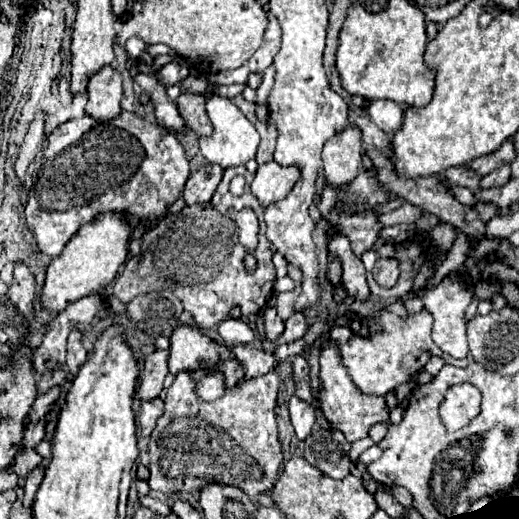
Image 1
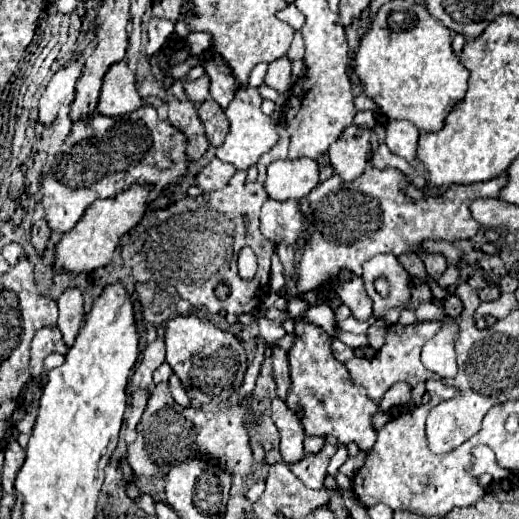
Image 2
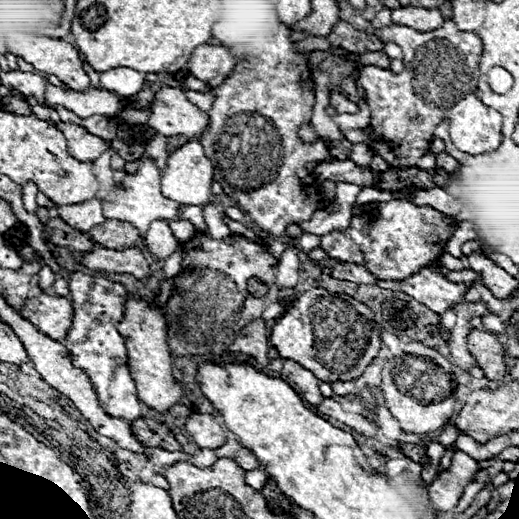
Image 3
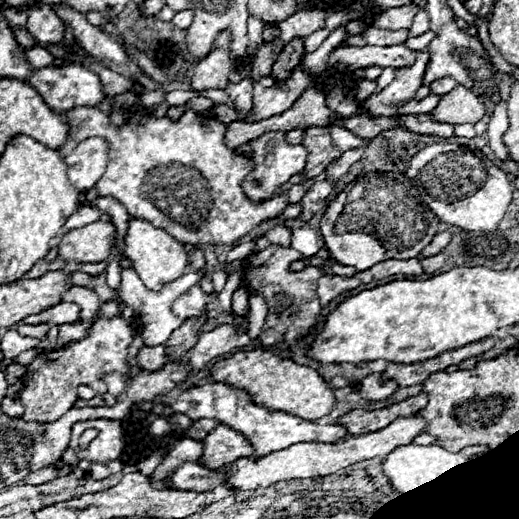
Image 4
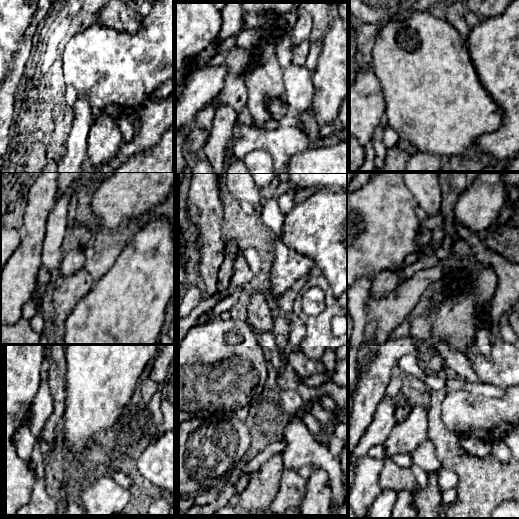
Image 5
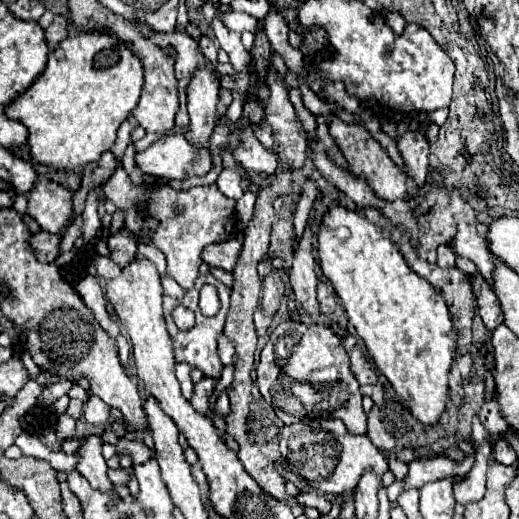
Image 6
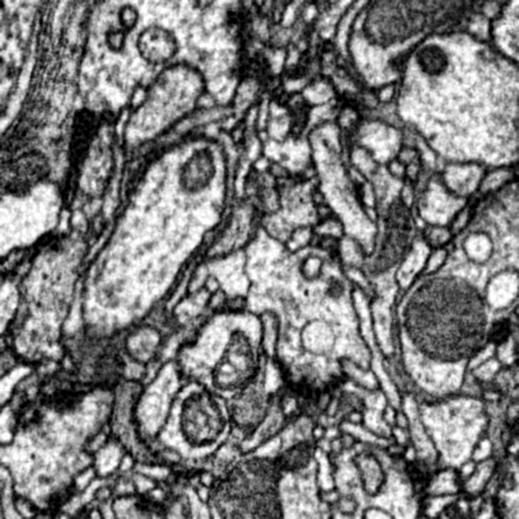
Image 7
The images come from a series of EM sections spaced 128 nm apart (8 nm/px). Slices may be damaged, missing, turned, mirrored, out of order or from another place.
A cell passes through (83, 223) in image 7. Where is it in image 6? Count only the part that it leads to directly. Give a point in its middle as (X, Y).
(445, 259)

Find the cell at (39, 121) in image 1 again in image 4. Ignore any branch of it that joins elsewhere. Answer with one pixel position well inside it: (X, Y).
(136, 495)

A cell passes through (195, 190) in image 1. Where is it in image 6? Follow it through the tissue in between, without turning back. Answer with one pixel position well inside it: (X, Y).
(255, 157)

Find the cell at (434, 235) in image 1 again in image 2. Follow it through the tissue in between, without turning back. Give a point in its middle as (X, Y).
(436, 264)

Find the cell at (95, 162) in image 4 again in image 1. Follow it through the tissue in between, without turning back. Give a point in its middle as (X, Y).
(387, 116)

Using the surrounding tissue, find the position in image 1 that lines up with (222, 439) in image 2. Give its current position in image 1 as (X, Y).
(240, 442)

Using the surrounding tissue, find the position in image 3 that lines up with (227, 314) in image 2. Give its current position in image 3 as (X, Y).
(287, 296)

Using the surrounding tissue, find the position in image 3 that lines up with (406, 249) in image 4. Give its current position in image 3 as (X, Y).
(325, 376)

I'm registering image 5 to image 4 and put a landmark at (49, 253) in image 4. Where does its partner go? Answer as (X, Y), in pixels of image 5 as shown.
(370, 80)

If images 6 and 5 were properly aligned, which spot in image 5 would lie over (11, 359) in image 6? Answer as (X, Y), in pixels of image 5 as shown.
(510, 357)

